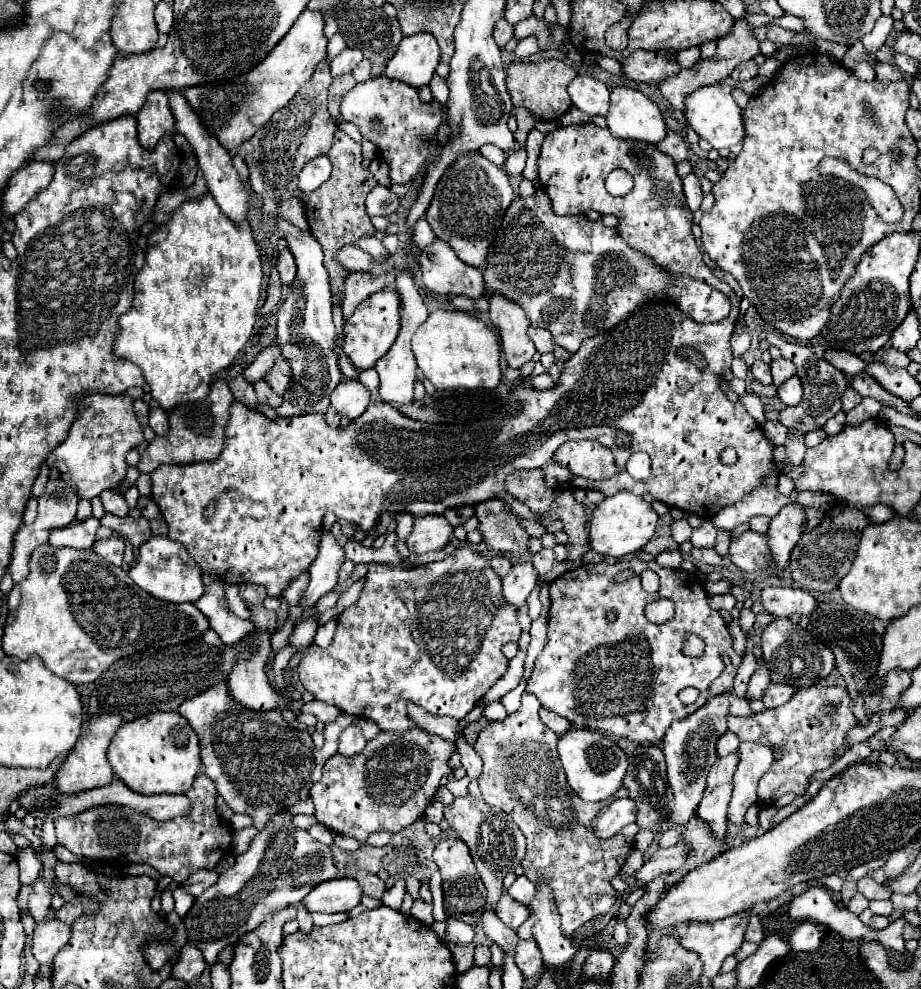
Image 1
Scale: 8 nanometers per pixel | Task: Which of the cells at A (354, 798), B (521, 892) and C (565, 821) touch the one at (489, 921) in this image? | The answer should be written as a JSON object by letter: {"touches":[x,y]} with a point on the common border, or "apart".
{"A":"apart","B":"apart","C":"apart"}

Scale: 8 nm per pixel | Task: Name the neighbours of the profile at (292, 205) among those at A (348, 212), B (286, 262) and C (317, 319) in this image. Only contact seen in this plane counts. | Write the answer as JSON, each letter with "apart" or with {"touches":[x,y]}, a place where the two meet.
{"A":{"touches":[305,211]},"B":"apart","C":{"touches":[292,224]}}

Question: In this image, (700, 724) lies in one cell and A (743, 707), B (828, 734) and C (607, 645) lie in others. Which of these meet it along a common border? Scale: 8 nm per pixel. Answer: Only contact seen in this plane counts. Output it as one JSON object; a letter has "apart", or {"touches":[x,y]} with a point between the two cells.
{"A":{"touches":[729,704]},"B":{"touches":[727,721]},"C":{"touches":[682,718]}}

